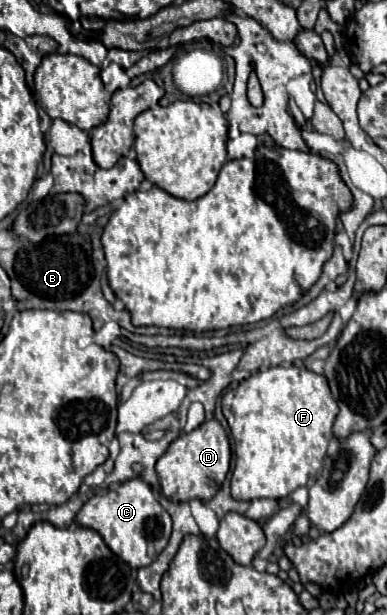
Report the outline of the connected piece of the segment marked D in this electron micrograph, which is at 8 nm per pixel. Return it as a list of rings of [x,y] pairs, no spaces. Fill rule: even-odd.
[[[209,419],[209,421],[201,423],[197,429],[193,429],[191,433],[179,435],[169,445],[169,451],[165,451],[165,455],[161,455],[161,459],[157,459],[155,471],[159,475],[161,491],[167,499],[177,501],[177,503],[189,501],[189,499],[209,501],[217,493],[219,485],[225,481],[230,461],[231,447],[227,433],[217,419]]]

